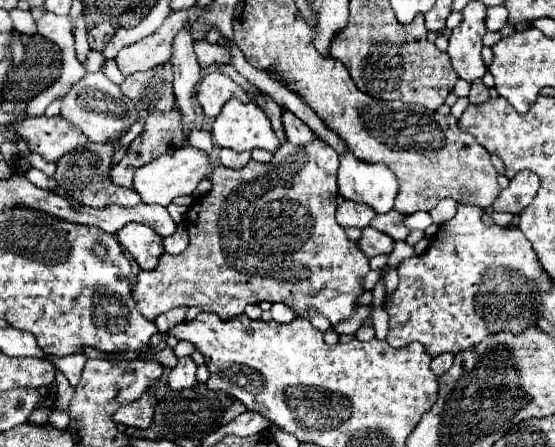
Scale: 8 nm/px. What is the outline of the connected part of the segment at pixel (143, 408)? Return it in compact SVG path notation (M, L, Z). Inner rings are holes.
M147 392L137 402L121 406L115 414L115 422L135 428L147 428L153 418L153 406L155 406L155 396Z

